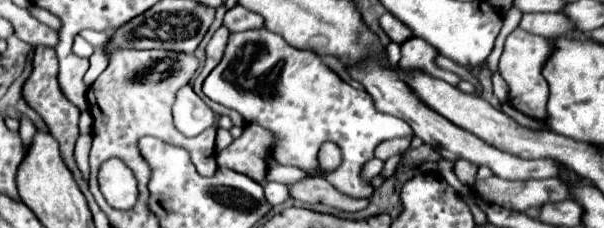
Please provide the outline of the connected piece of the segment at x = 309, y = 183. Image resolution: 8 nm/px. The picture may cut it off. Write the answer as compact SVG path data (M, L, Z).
M307 178L303 182L291 184L291 196L303 198L303 200L327 200L325 204L333 204L335 208L355 212L363 210L367 206L367 198L349 198L341 192L337 192L327 180L323 178Z

